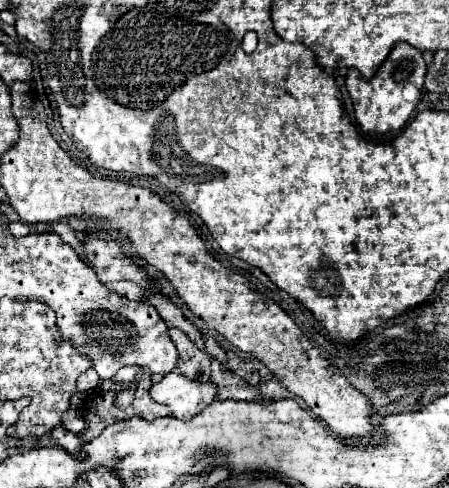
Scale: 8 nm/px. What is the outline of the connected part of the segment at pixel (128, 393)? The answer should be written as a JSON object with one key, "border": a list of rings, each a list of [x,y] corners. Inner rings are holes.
{"border":[[[128,386],[128,388],[122,388],[116,392],[114,396],[114,402],[116,402],[116,408],[122,408],[126,410],[134,400],[134,386]]]}

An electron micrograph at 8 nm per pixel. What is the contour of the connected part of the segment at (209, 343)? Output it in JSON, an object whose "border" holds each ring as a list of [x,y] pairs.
{"border":[[[204,336],[204,340],[206,340],[206,352],[208,352],[210,356],[218,358],[218,360],[220,360],[220,364],[224,366],[224,370],[226,370],[226,352],[224,352],[224,350],[218,346],[218,342],[216,342],[214,338]]]}

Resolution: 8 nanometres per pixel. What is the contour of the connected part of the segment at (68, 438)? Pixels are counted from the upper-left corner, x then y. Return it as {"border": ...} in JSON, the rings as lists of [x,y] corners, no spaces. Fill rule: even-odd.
{"border":[[[58,426],[58,428],[54,428],[54,432],[52,432],[52,440],[56,442],[56,446],[60,446],[60,448],[64,448],[64,450],[68,450],[68,452],[72,452],[72,454],[78,454],[80,450],[80,436],[78,434],[74,434],[74,432],[68,432],[66,428],[62,428],[62,426]]]}

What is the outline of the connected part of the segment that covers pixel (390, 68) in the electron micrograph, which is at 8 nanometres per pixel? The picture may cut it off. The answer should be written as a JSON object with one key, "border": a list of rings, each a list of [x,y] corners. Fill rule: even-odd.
{"border":[[[398,42],[392,48],[388,58],[382,62],[378,72],[370,80],[364,80],[358,70],[350,68],[346,74],[346,86],[360,128],[364,132],[376,132],[376,134],[386,134],[386,132],[398,134],[422,98],[424,74],[426,74],[426,64],[422,52],[406,42]]]}

